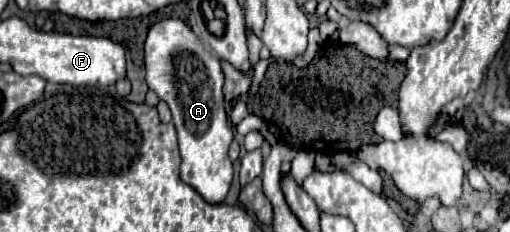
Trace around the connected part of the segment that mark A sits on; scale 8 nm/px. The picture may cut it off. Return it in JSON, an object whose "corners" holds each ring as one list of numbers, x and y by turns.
{"corners":[[168,18,156,22,148,30,144,42,144,66,148,88,154,90,172,112,182,156,182,182,190,184,206,202,220,204,226,198,232,182,228,146,234,138,224,110,224,72,220,60,202,46,200,38,184,20]]}

